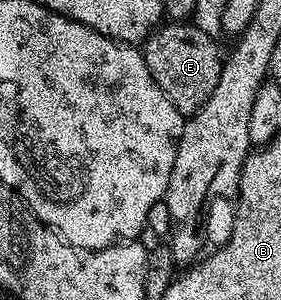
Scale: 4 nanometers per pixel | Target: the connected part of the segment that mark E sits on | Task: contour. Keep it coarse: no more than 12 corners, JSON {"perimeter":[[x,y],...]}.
{"perimeter":[[163,23],[141,52],[184,115],[221,79],[224,54],[194,23]]}

